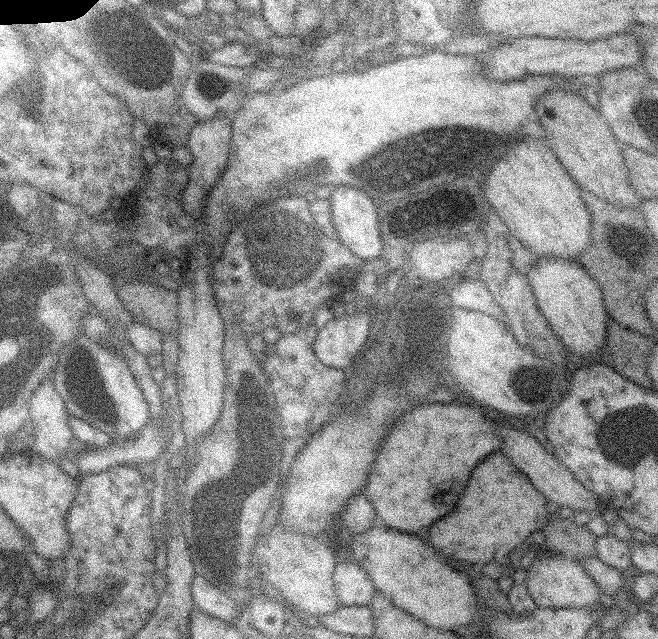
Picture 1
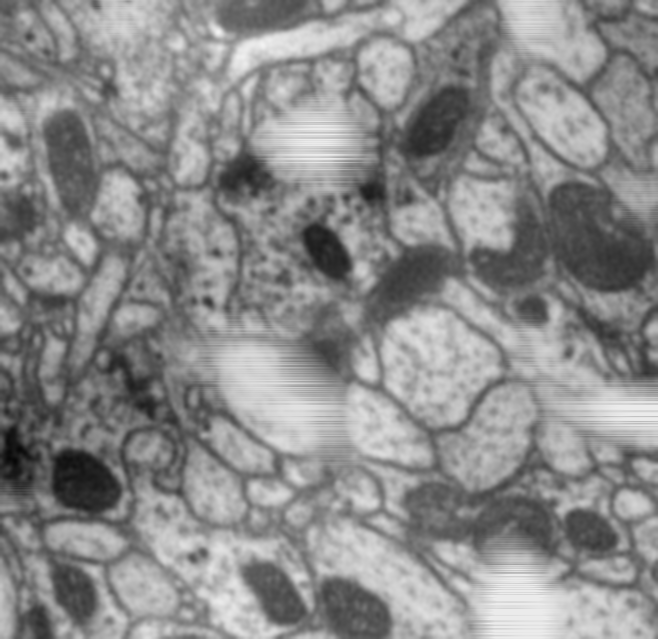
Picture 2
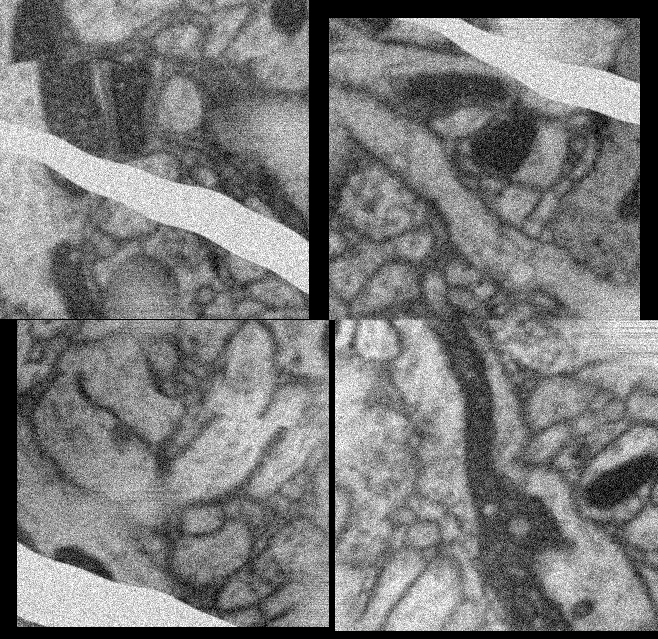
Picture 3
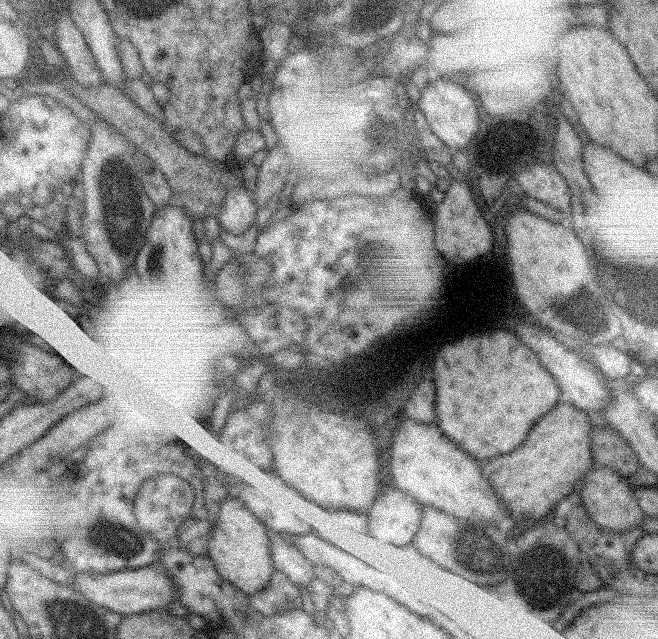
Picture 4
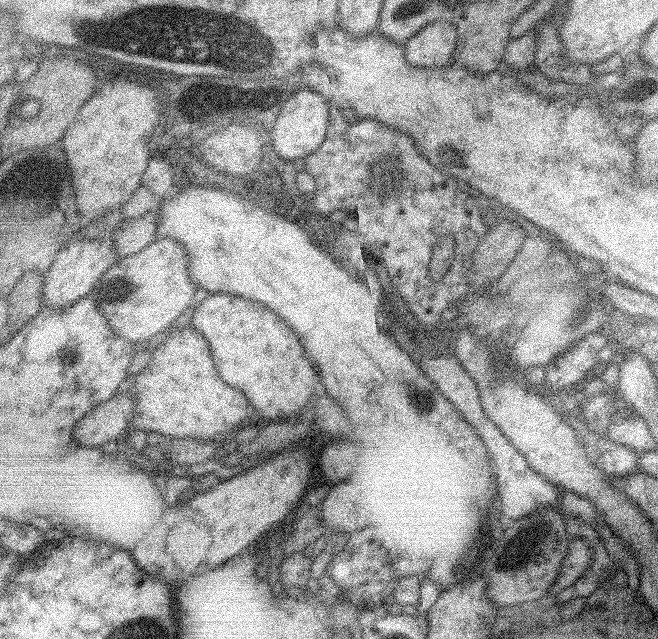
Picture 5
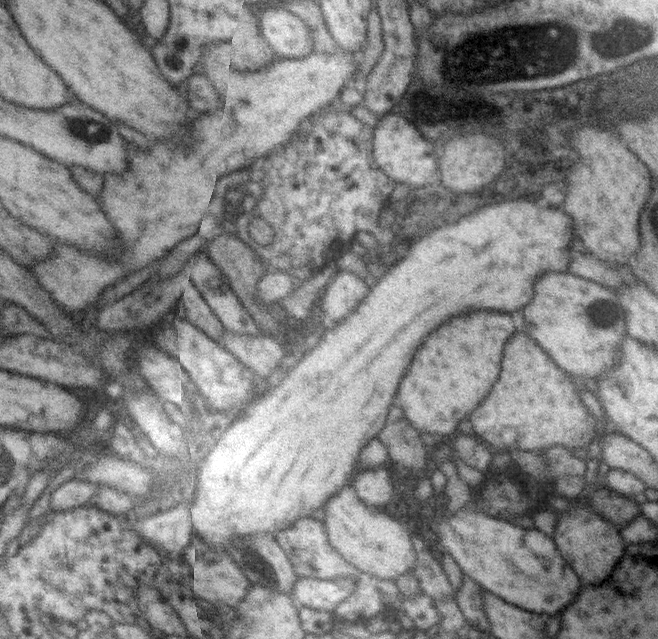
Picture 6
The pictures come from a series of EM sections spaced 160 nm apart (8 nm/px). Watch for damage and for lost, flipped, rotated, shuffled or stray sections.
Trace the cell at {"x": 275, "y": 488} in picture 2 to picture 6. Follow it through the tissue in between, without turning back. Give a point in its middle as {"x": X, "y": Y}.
{"x": 327, "y": 595}

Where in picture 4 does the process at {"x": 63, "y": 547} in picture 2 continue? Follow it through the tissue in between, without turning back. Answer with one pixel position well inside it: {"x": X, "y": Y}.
{"x": 145, "y": 590}

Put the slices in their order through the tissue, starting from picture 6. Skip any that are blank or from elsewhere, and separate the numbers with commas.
6, 5, 3, 1, 4, 2

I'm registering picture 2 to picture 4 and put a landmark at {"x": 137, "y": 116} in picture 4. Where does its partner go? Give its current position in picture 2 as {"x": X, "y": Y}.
{"x": 83, "y": 100}

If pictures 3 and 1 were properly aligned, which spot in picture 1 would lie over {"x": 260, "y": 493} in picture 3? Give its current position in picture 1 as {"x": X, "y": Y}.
{"x": 397, "y": 636}

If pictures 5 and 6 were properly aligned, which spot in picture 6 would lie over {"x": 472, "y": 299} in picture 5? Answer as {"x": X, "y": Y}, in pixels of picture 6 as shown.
{"x": 238, "y": 289}

